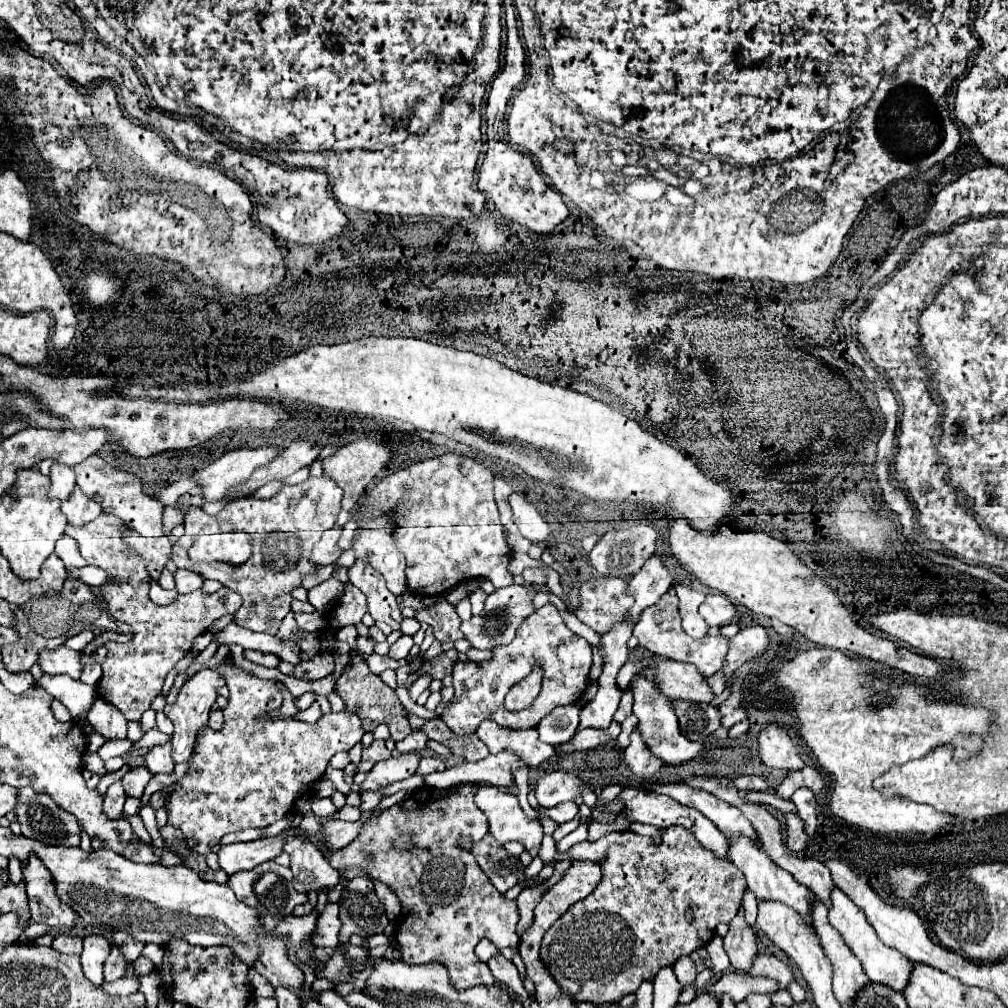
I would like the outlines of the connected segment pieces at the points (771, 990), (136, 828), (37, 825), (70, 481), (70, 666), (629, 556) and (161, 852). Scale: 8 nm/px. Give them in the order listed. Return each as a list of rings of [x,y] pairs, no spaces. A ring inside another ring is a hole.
[[[725,972],[711,988],[709,994],[721,996],[727,994],[735,1004],[743,1002],[749,994],[775,994],[779,990],[779,984],[771,978],[755,978],[751,974],[739,974],[739,972]]]
[[[123,813],[123,817],[126,818],[132,825],[132,829],[134,833],[138,836],[138,838],[141,838],[141,840],[143,840],[143,842],[145,842],[146,844],[152,843],[152,839],[149,836],[149,833],[147,832],[140,815],[127,816],[125,813]]]
[[[21,788],[17,798],[17,820],[23,836],[31,836],[45,844],[79,846],[81,826],[77,818],[61,810],[47,794],[33,794],[33,788]],[[37,808],[43,810],[41,818],[35,816]]]
[[[55,462],[51,466],[51,488],[47,492],[47,498],[63,502],[63,500],[67,500],[71,496],[75,486],[77,484],[75,484],[75,472],[73,472],[73,468]]]
[[[61,644],[55,650],[39,650],[39,660],[37,664],[41,666],[43,674],[67,674],[71,678],[79,678],[81,674],[81,654],[69,650],[65,644]]]
[[[623,522],[617,530],[609,530],[605,536],[599,538],[595,548],[589,554],[591,566],[603,574],[603,576],[619,576],[619,578],[631,578],[641,570],[645,560],[655,552],[657,546],[657,530],[653,524],[647,522]]]
[[[153,846],[155,854],[161,858],[161,864],[167,867],[178,866],[181,864],[180,859],[173,853],[166,851],[164,849],[157,848]]]

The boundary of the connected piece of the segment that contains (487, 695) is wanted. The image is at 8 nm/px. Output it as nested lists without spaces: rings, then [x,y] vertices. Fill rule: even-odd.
[[[547,604],[523,620],[511,644],[495,646],[491,650],[489,660],[477,662],[477,678],[473,678],[471,660],[467,662],[459,660],[453,666],[453,686],[455,686],[457,702],[441,718],[459,736],[475,732],[483,720],[493,720],[499,726],[511,728],[511,730],[535,728],[541,722],[541,718],[545,718],[553,708],[567,706],[571,702],[577,702],[583,696],[589,684],[589,668],[591,668],[589,644],[565,626],[563,618],[559,616],[553,604]],[[537,660],[541,660],[541,666],[545,672],[543,686],[537,700],[521,712],[509,712],[503,706],[505,694],[511,690],[511,686],[515,686],[521,678],[525,678],[533,670],[533,664]]]

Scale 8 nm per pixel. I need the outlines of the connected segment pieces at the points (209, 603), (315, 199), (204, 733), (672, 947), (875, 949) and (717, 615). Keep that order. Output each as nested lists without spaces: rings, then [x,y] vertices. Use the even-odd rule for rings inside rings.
[[[103,512],[97,520],[81,528],[67,526],[65,534],[77,540],[81,556],[91,566],[103,568],[109,574],[111,582],[101,584],[97,588],[97,594],[105,600],[111,618],[119,622],[129,622],[133,634],[133,638],[125,644],[117,644],[117,642],[105,644],[107,660],[103,662],[103,676],[97,684],[97,694],[105,702],[117,706],[129,722],[139,722],[141,714],[149,710],[151,700],[161,694],[165,676],[191,650],[193,640],[199,634],[207,632],[217,618],[225,614],[233,614],[241,606],[241,598],[229,588],[221,588],[209,596],[197,590],[177,596],[167,606],[157,606],[147,596],[149,576],[147,576],[145,560],[133,554],[123,542],[123,536],[129,534],[129,528],[119,518]]]
[[[149,108],[149,125],[144,125],[144,127],[157,132],[173,152],[188,157],[195,164],[207,164],[217,170],[220,167],[218,163],[225,164],[227,175],[237,180],[239,184],[243,184],[243,188],[245,188],[245,176],[253,176],[255,190],[257,190],[257,218],[263,226],[271,228],[277,238],[283,238],[283,240],[289,240],[295,244],[317,246],[317,244],[323,244],[327,240],[341,236],[345,226],[349,224],[349,218],[341,212],[339,204],[329,194],[327,174],[323,174],[323,172],[315,172],[309,168],[285,170],[277,164],[261,160],[259,156],[237,152],[237,150],[213,140],[213,136],[209,132],[197,130],[201,126],[197,126],[197,122],[193,118],[175,120],[167,114],[157,112],[155,108]],[[181,128],[195,128],[195,130],[187,130],[187,132],[183,130],[183,138],[181,138]]]
[[[231,658],[221,662],[221,666],[217,666],[215,670],[227,680],[229,688],[229,704],[223,710],[225,726],[217,734],[211,734],[211,730],[201,730],[197,736],[195,756],[189,760],[187,774],[175,784],[161,788],[161,792],[169,794],[165,802],[165,810],[169,816],[167,824],[179,828],[187,844],[203,856],[207,856],[213,846],[217,846],[219,840],[229,832],[245,828],[265,828],[291,814],[295,808],[295,800],[313,796],[315,782],[323,778],[331,756],[341,750],[351,750],[357,742],[361,742],[365,734],[359,716],[353,712],[323,714],[321,720],[315,724],[301,722],[295,716],[273,720],[269,712],[283,703],[283,696],[275,688],[273,680],[259,680],[247,674],[245,670],[237,668]]]
[[[683,826],[667,828],[663,844],[659,846],[655,846],[649,836],[625,830],[607,834],[597,842],[579,842],[567,850],[563,858],[589,858],[601,864],[603,870],[599,888],[555,920],[541,944],[541,960],[553,972],[561,990],[573,994],[579,1002],[607,1004],[635,994],[639,984],[655,980],[661,968],[673,966],[681,956],[689,956],[693,950],[705,946],[715,936],[719,922],[731,922],[747,888],[739,868],[727,860],[715,858],[715,854],[705,850]]]
[[[833,888],[833,892],[831,892],[831,902],[833,902],[833,906],[831,906],[831,910],[829,910],[829,922],[831,922],[831,926],[833,926],[835,930],[839,930],[839,934],[841,934],[843,940],[845,940],[845,944],[849,946],[849,950],[861,960],[861,964],[863,964],[865,974],[869,976],[869,980],[871,980],[873,984],[883,984],[883,986],[889,986],[891,990],[897,990],[897,992],[903,994],[903,990],[907,988],[907,982],[909,982],[909,978],[911,978],[911,970],[915,968],[915,964],[913,964],[909,958],[905,958],[903,954],[899,954],[897,950],[885,946],[885,944],[877,938],[873,926],[867,922],[863,910],[859,910],[859,908],[851,902],[851,898],[847,898],[845,894],[841,894],[839,888]]]
[[[707,594],[705,602],[699,606],[699,612],[711,628],[719,628],[719,626],[729,624],[737,610],[735,610],[735,606],[731,604],[731,600],[727,596]]]

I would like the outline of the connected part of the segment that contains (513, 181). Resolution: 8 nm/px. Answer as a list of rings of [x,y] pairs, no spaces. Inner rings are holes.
[[[489,148],[479,170],[479,190],[487,194],[493,208],[509,222],[517,222],[533,232],[551,232],[569,216],[569,208],[561,200],[561,194],[547,186],[527,154],[509,148]]]

